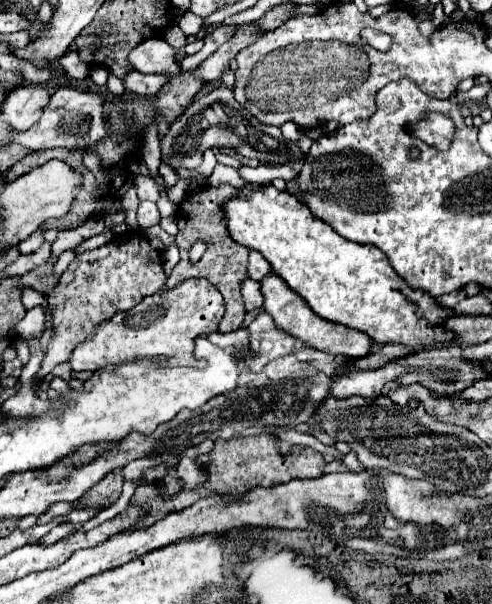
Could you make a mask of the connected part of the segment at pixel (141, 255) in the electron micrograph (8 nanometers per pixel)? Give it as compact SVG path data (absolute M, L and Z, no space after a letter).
M127 237L121 243L109 243L77 255L77 259L61 275L59 285L47 295L53 313L55 335L51 337L45 353L41 375L47 375L55 365L69 361L73 349L89 341L93 331L103 321L109 321L119 311L131 309L143 297L153 295L165 285L165 281L167 275L163 271L161 255L143 237Z

